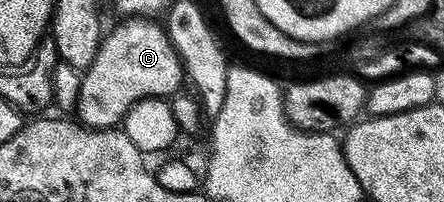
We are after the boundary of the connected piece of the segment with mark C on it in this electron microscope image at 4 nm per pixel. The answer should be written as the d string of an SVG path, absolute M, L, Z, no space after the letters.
M130 16L122 20L111 34L109 31L103 37L92 64L83 73L80 84L76 118L82 125L89 126L91 130L108 130L121 123L134 102L145 98L169 99L179 93L181 86L178 85L184 82L182 61L178 59L178 54L174 51L174 46L166 35L165 29L154 22L157 21L146 16Z

